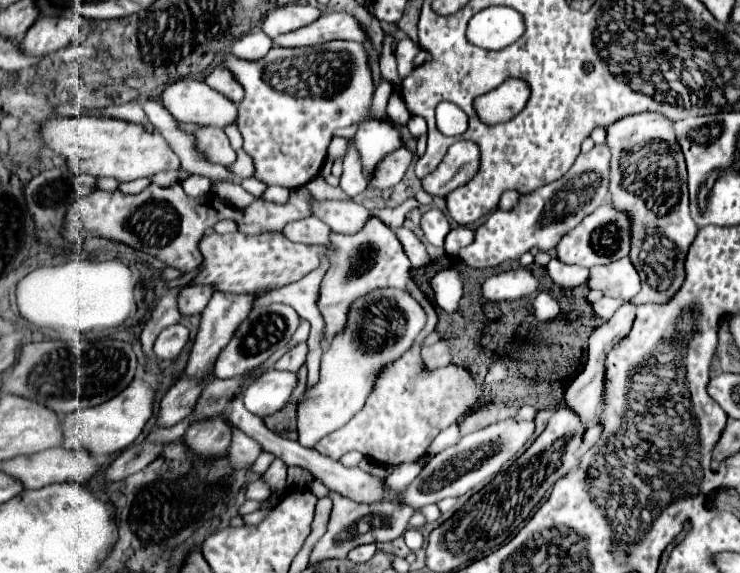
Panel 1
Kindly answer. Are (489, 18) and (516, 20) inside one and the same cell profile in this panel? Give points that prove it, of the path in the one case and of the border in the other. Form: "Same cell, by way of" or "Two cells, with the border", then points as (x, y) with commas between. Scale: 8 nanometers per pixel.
Same cell, by way of (502, 17)

